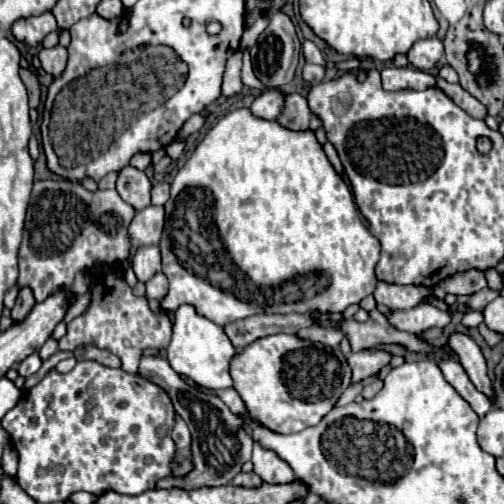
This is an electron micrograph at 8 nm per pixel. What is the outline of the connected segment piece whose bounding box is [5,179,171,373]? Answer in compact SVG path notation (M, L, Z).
M37 181L33 185L23 241L19 247L19 279L7 291L5 307L11 309L15 305L23 287L29 287L35 301L41 303L59 289L69 289L79 271L99 267L93 281L103 291L91 291L87 311L67 323L67 333L59 339L59 349L75 351L79 345L109 349L121 359L121 367L127 369L127 373L135 373L147 347L159 351L167 349L171 341L171 321L167 315L155 315L147 301L137 299L125 277L119 275L121 269L131 267L129 225L133 217L135 209L131 209L115 189L89 193L77 181Z

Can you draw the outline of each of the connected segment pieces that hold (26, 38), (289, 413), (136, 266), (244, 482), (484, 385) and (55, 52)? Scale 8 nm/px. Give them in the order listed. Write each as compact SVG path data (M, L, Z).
M43 13L43 15L37 15L37 17L27 17L27 19L19 19L13 23L11 27L11 33L17 41L29 45L29 47L35 47L43 41L43 37L51 31L57 29L57 23L55 23L55 17L51 13Z
M281 333L261 337L259 341L253 341L247 349L243 349L239 355L235 355L235 359L231 361L231 377L233 389L241 395L253 419L257 419L275 433L297 433L311 425L317 425L333 409L339 395L351 383L351 369L339 349L315 345L311 341L299 339L297 335Z
M151 245L151 247L137 249L137 253L133 255L133 271L135 271L135 275L137 275L139 281L147 281L147 279L151 279L157 271L161 271L159 247Z
M241 471L231 483L233 485L241 485L241 487L255 487L255 485L261 485L263 481L261 481L261 477L257 473L243 473Z
M453 333L449 337L449 345L455 349L455 353L459 355L459 363L463 365L463 369L467 371L471 383L481 391L485 393L487 397L495 399L495 389L493 389L493 383L487 375L487 365L485 365L485 359L483 359L483 353L481 349L477 347L477 343L463 335L463 333Z
M55 45L51 49L41 49L39 51L39 59L41 59L41 65L43 69L53 75L53 77L59 77L67 65L67 49L61 47L61 45Z

